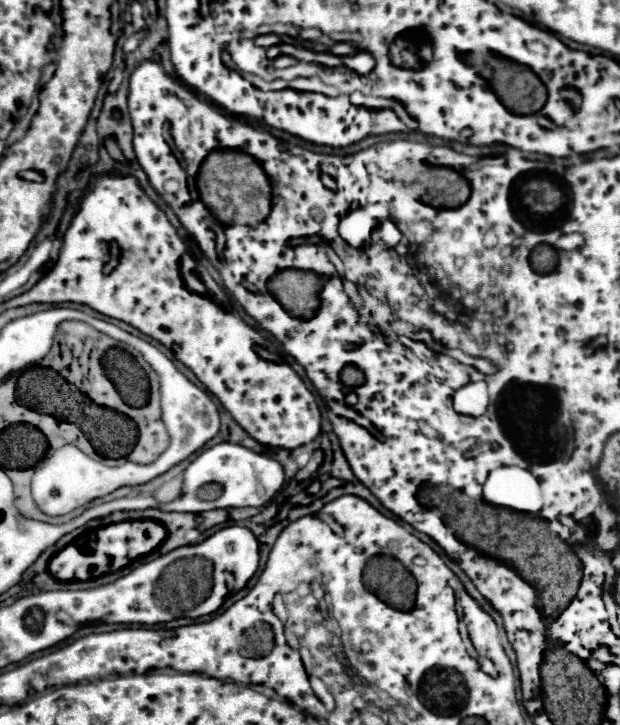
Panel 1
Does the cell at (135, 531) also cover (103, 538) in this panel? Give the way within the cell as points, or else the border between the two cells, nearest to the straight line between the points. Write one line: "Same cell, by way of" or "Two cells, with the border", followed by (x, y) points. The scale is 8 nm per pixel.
Same cell, by way of (111, 533)

